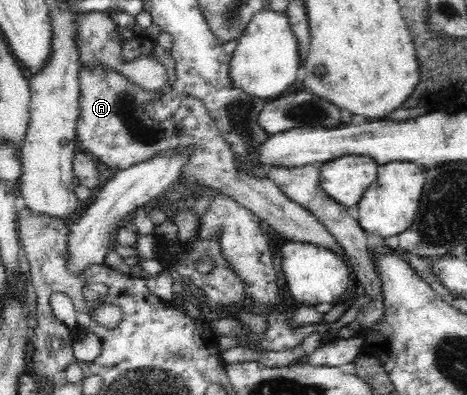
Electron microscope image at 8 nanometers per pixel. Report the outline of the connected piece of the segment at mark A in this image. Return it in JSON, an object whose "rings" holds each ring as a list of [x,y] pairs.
{"rings":[[[143,35],[125,42],[125,48],[121,49],[121,55],[125,54],[125,61],[129,60],[129,52],[132,61],[141,57],[159,60],[166,68],[168,82],[160,90],[147,91],[131,83],[125,76],[110,71],[109,67],[90,67],[89,64],[81,61],[80,112],[76,140],[81,142],[82,152],[89,153],[95,161],[109,168],[123,170],[149,161],[152,156],[165,151],[175,151],[175,153],[185,151],[186,160],[181,168],[181,178],[193,180],[203,188],[208,187],[233,198],[239,206],[250,210],[260,220],[264,220],[264,224],[267,224],[268,228],[271,228],[282,240],[321,245],[346,260],[344,248],[337,244],[332,233],[312,215],[312,212],[289,199],[269,177],[253,178],[236,166],[233,151],[229,150],[229,145],[225,142],[221,131],[206,114],[206,110],[203,110],[202,100],[185,99],[177,112],[169,116],[163,124],[150,118],[142,110],[143,104],[170,94],[176,82],[174,61],[171,60],[168,49],[160,47],[155,40]]]}

